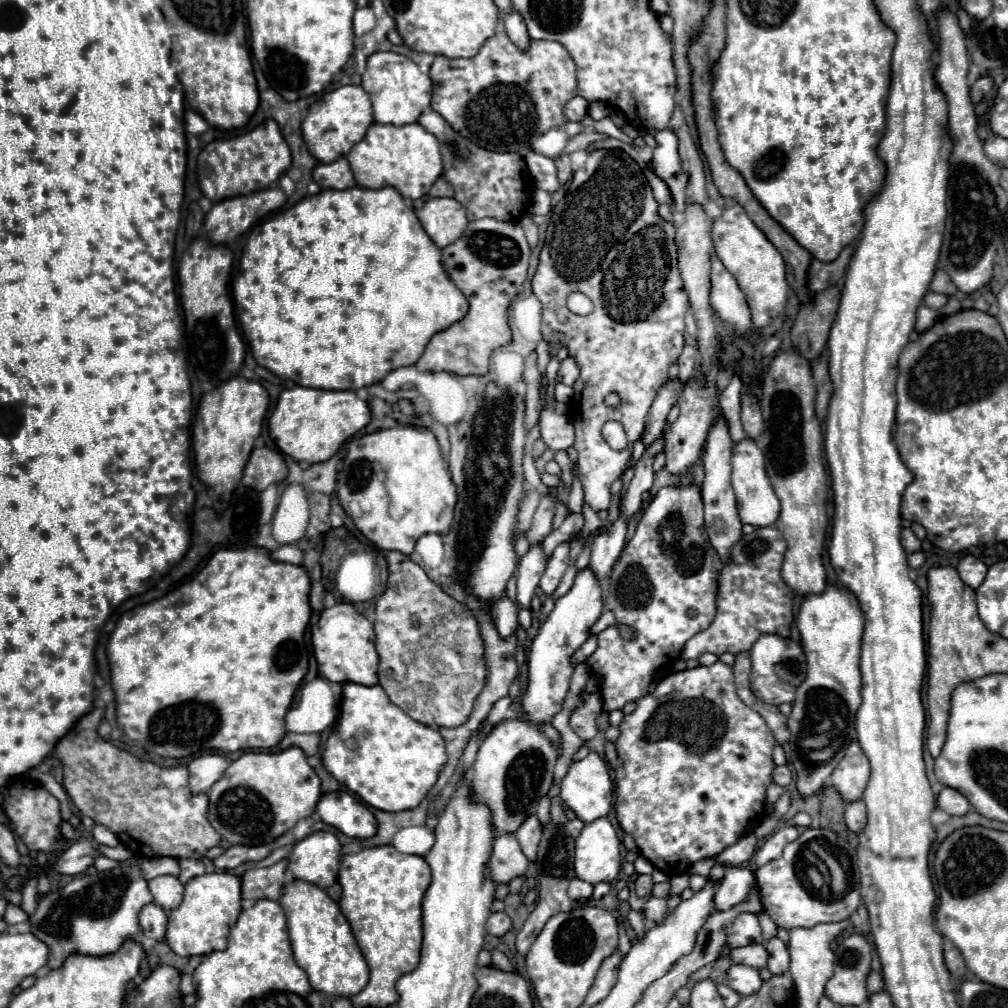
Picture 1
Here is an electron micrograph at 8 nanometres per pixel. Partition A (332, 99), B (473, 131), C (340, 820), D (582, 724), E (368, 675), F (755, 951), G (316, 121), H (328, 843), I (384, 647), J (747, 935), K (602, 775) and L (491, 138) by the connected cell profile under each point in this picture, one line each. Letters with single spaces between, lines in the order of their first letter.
A G
B L
C
D
E
F
H
I
J
K

